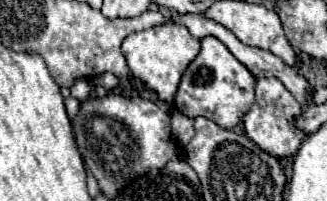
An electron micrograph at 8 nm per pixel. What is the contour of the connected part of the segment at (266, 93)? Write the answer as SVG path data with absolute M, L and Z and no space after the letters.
M277 77L257 79L255 103L253 103L249 115L245 115L245 119L243 119L245 133L263 151L271 153L277 159L295 157L299 147L301 147L301 143L303 143L303 139L305 139L305 133L301 133L301 131L297 131L297 127L293 127L293 117L297 117L299 113L301 113L299 101L285 89L285 85Z

